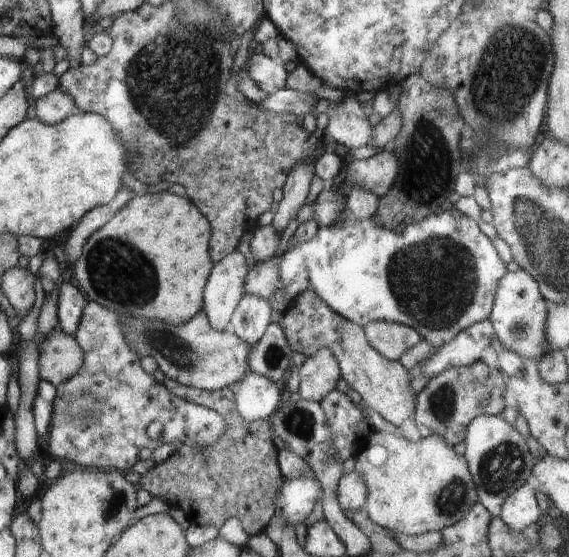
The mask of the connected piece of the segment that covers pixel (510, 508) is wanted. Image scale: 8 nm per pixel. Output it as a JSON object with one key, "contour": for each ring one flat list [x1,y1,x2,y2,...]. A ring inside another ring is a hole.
{"contour":[[527,483,506,498,500,512,501,520,518,533,532,523,537,524,542,515,536,502,535,491]]}

